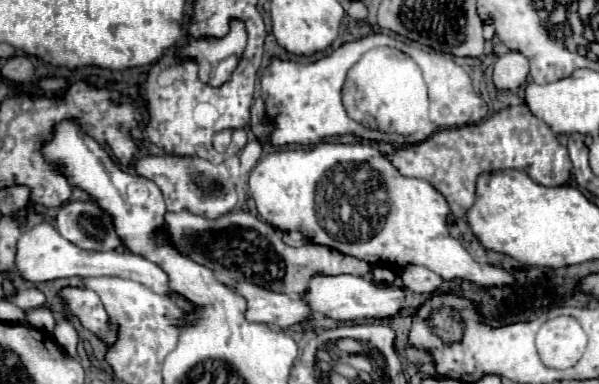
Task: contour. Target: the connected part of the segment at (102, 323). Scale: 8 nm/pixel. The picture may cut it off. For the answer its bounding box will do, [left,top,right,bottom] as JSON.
[60,287,116,343]

